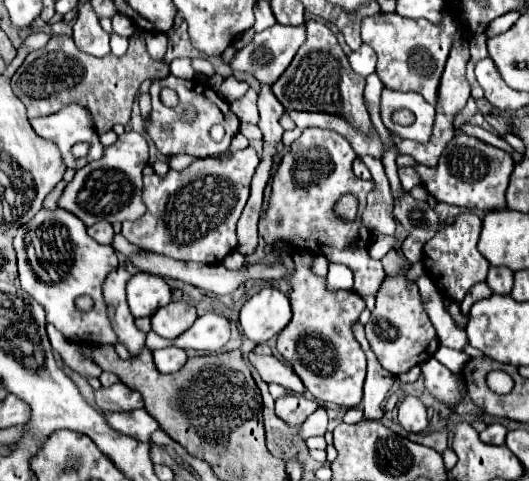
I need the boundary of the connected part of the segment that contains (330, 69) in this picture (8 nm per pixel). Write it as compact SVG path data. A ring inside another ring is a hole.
M307 20L307 40L299 50L305 50L305 66L295 68L293 62L289 68L281 74L281 78L271 86L275 98L287 108L287 110L307 110L307 112L329 112L339 114L351 120L353 126L361 130L369 130L371 120L367 114L367 108L363 104L363 88L365 78L355 74L347 54L341 50L335 34L321 24L319 20Z

